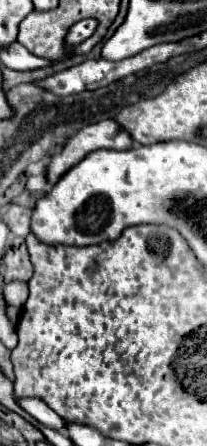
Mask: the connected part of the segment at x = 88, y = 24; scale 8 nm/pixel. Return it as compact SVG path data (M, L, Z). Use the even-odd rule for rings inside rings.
M93 18L84 19L77 22L69 29L65 39L67 45L74 47L78 45L79 42L87 40L87 38L95 32L97 26L98 22Z

